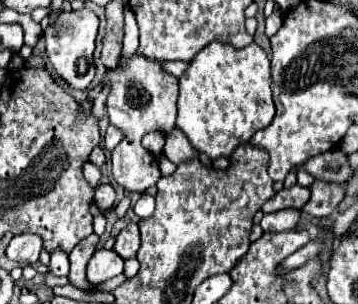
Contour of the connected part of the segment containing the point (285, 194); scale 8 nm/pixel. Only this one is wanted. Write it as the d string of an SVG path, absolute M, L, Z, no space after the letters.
M300 184L292 186L292 188L284 188L280 192L274 194L274 198L270 198L268 202L264 202L262 212L278 212L278 210L300 210L310 198L310 188L304 188Z

